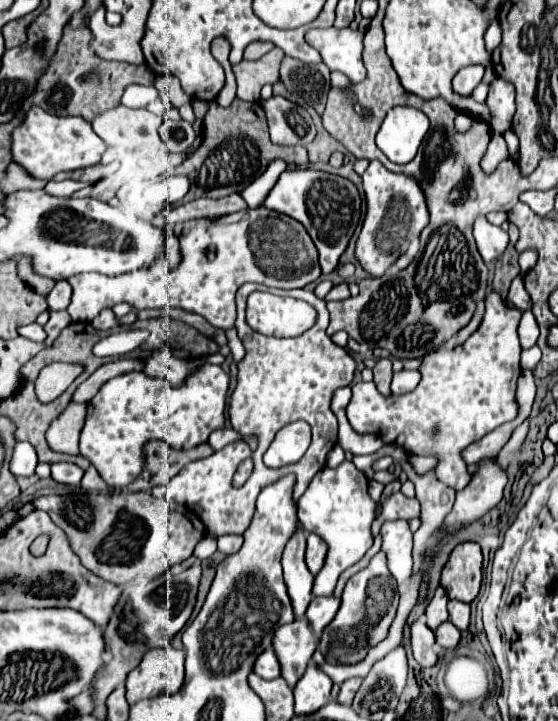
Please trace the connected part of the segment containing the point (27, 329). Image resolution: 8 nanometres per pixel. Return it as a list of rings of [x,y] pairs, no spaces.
[[[35,322],[17,328],[17,332],[19,332],[21,336],[25,336],[25,338],[31,338],[31,340],[43,340],[43,338],[45,338],[43,326],[39,326],[39,324],[35,324]]]

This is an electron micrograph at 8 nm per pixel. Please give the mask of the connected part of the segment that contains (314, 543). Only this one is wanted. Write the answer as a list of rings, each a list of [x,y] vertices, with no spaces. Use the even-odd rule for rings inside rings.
[[[309,534],[307,536],[307,552],[305,552],[305,562],[309,572],[315,576],[325,562],[325,554],[327,554],[327,544],[317,536],[317,534]]]

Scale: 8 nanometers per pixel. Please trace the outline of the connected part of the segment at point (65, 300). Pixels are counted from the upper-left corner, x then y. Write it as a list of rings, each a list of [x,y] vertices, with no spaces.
[[[61,280],[55,284],[55,288],[51,290],[51,294],[47,296],[47,304],[49,310],[65,310],[67,304],[71,304],[71,286],[69,282]]]

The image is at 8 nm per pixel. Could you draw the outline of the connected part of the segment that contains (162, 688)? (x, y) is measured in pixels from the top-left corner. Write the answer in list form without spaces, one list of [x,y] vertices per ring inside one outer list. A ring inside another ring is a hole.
[[[153,648],[145,652],[141,664],[127,676],[127,702],[135,704],[145,698],[177,692],[183,684],[185,652],[167,648]]]

